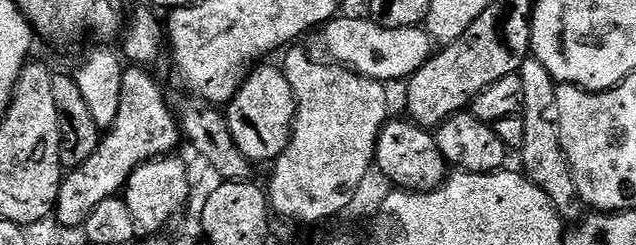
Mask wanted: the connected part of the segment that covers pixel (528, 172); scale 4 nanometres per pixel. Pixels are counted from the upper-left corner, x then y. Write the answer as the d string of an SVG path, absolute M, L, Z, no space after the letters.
M528 57L527 62L518 71L521 83L525 83L525 99L523 100L523 112L521 114L525 123L525 139L521 156L523 156L522 172L553 203L553 207L559 212L560 217L567 223L578 223L585 216L585 206L579 200L577 183L573 183L573 175L569 163L565 159L565 151L561 147L561 127L559 126L559 100L557 91L559 85L541 67L541 63L535 57Z

